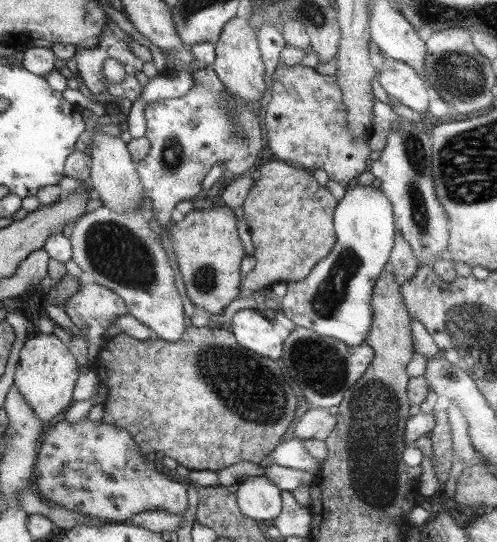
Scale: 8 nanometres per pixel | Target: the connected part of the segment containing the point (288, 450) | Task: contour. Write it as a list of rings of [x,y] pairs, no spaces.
[[[295,437],[285,439],[285,442],[278,443],[276,448],[265,459],[262,459],[258,465],[266,467],[269,464],[277,464],[294,470],[306,471],[315,476],[319,469],[319,461],[307,453],[302,445],[303,440]]]

